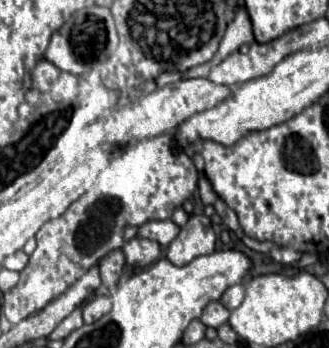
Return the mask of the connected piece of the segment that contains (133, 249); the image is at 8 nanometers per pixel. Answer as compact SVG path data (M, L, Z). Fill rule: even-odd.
M133 238L123 244L123 254L131 266L149 266L161 258L161 246L147 238Z

